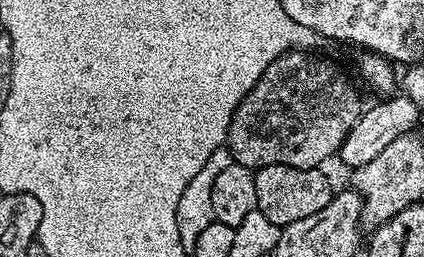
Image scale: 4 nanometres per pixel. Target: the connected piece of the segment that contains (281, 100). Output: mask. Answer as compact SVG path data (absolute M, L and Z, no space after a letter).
M298 48L282 54L266 67L258 83L254 83L242 103L238 103L226 142L226 148L232 154L235 164L245 165L253 171L271 165L319 169L325 164L323 161L331 157L333 160L339 154L346 135L350 135L354 123L358 123L362 104L351 79L334 62L316 55L315 52Z

